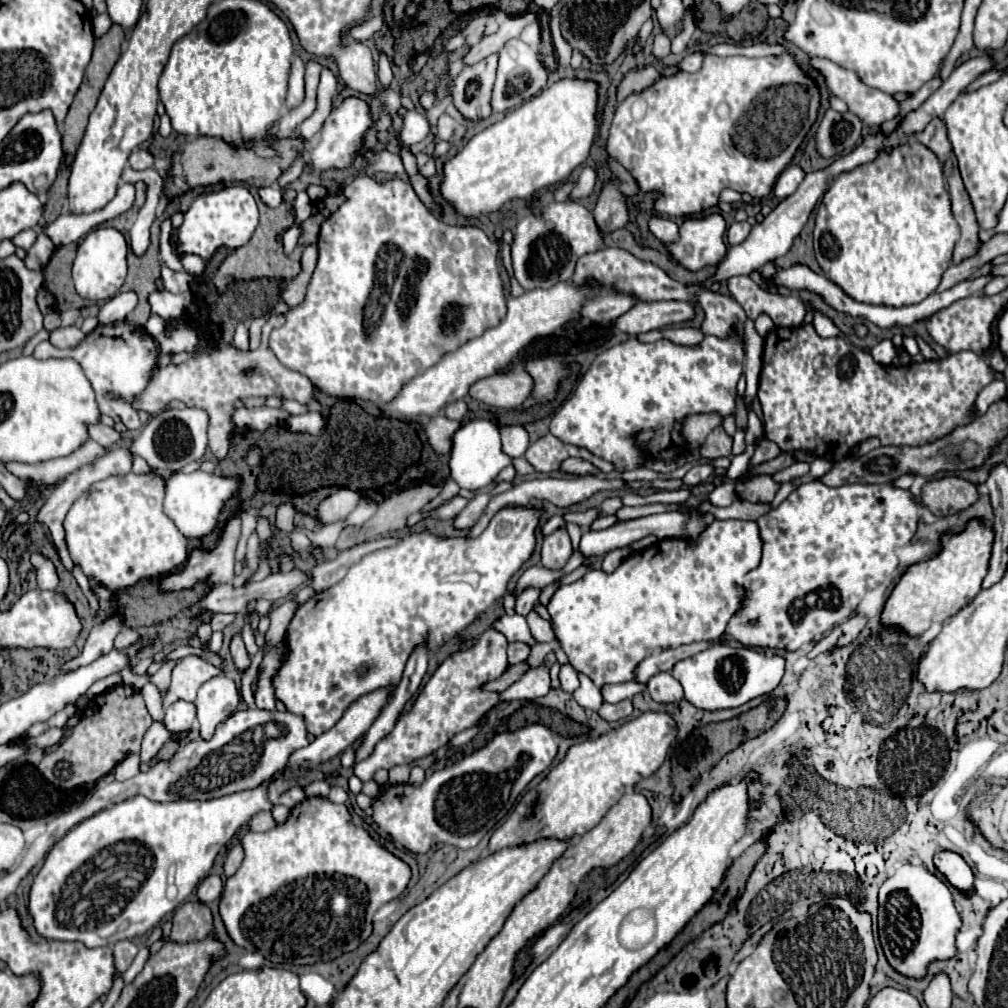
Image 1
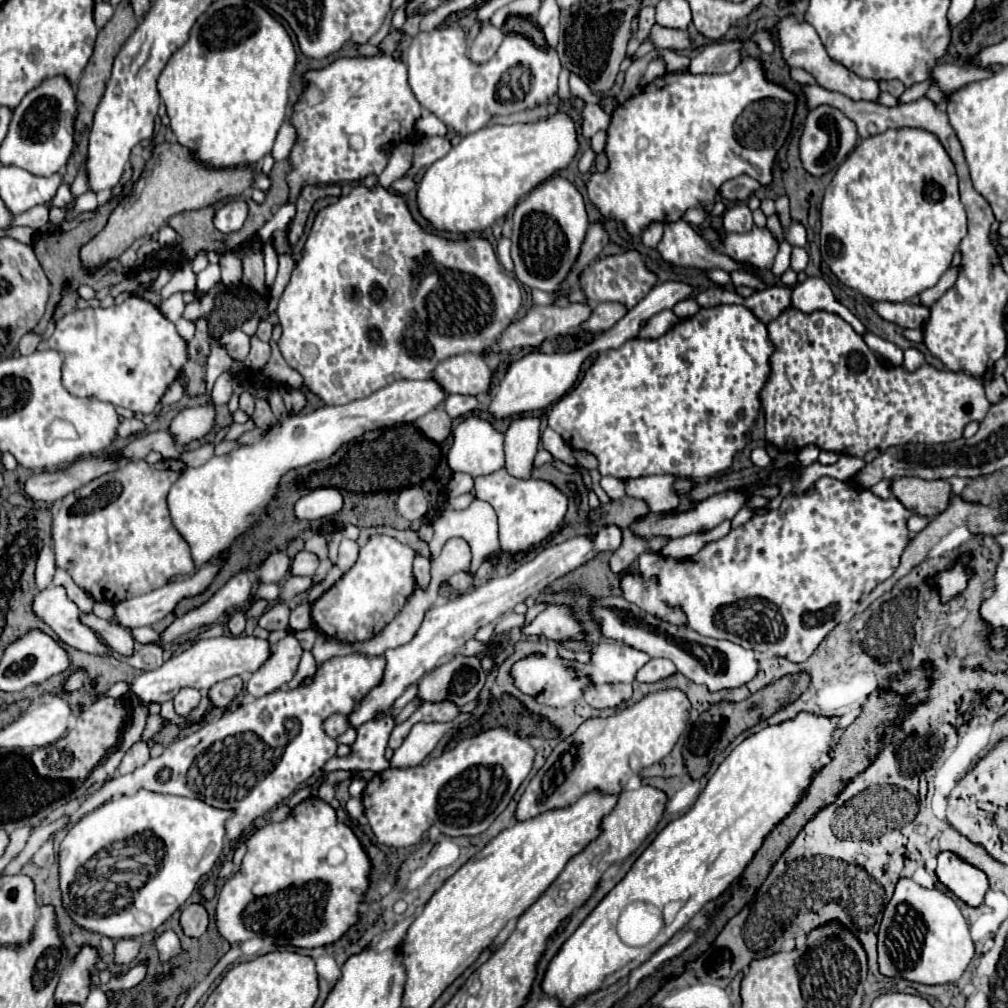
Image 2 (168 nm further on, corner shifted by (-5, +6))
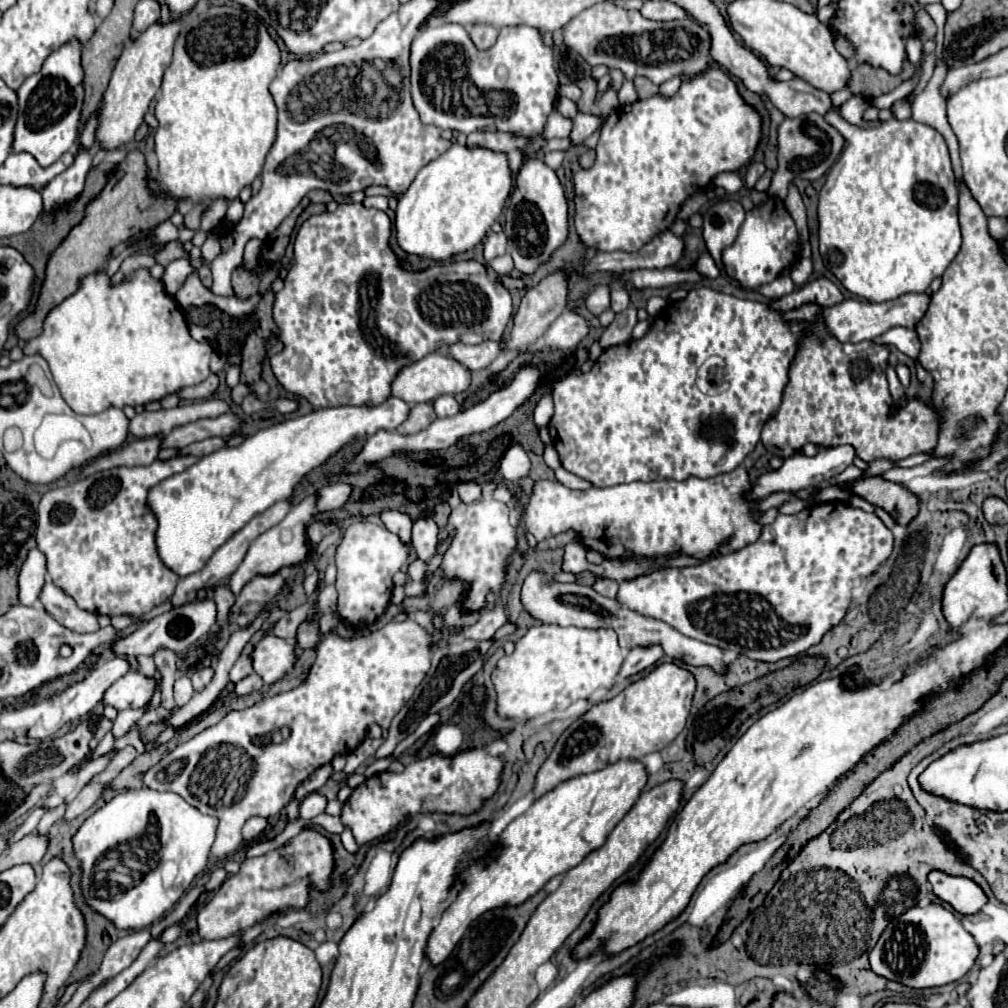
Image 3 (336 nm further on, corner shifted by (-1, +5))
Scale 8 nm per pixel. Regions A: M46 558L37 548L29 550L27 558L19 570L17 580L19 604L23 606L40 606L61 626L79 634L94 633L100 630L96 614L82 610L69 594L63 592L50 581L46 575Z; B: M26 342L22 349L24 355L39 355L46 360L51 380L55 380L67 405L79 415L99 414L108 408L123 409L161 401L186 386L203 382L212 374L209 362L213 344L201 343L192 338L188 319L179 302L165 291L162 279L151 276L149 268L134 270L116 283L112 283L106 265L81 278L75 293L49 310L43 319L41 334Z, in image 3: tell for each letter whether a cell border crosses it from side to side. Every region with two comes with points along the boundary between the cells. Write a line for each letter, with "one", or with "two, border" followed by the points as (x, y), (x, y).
A: two, border (48, 579), (42, 585), (38, 594), (37, 605)
B: one

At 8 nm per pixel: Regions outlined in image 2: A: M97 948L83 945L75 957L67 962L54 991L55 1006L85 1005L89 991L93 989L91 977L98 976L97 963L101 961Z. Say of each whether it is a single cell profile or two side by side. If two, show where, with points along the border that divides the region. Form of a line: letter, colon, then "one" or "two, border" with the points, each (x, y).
A: one

